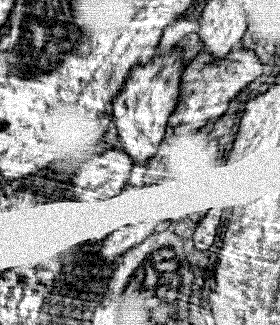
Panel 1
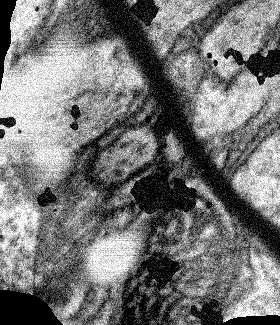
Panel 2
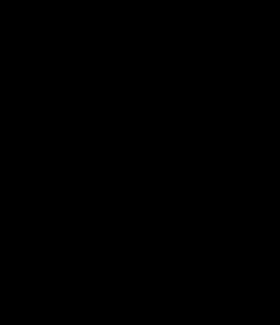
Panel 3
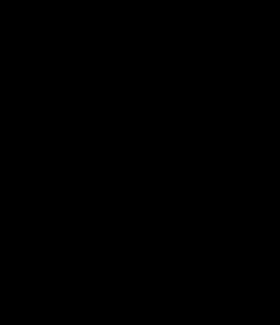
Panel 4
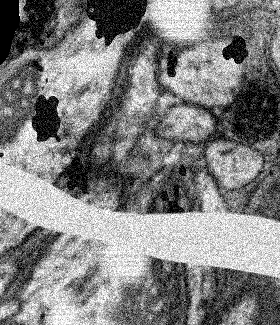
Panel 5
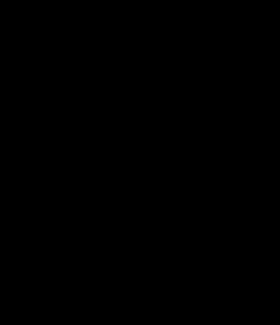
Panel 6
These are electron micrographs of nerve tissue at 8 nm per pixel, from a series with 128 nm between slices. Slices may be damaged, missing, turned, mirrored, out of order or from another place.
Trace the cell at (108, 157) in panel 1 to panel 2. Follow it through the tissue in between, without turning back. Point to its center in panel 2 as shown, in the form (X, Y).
(140, 147)

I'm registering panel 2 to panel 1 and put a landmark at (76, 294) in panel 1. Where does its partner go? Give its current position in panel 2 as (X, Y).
(109, 216)

